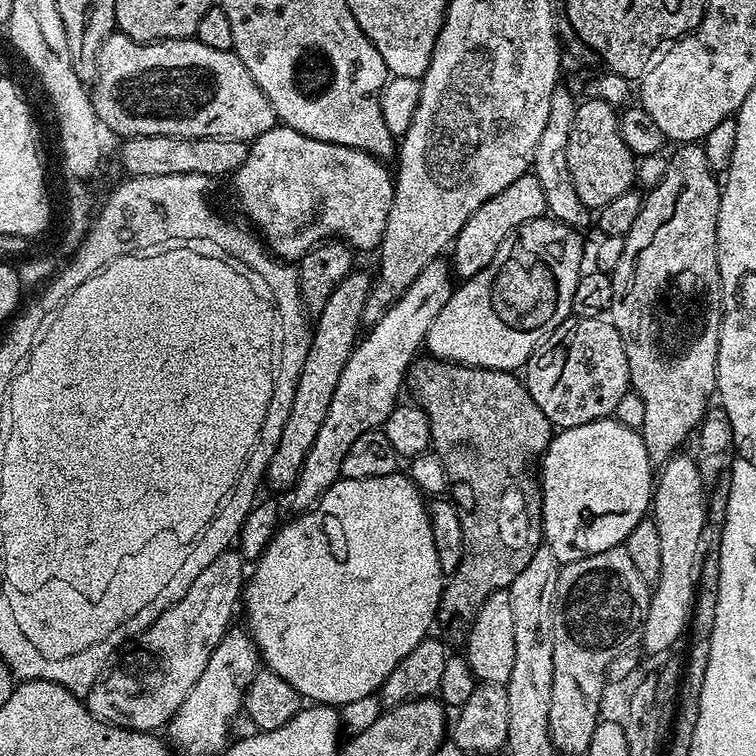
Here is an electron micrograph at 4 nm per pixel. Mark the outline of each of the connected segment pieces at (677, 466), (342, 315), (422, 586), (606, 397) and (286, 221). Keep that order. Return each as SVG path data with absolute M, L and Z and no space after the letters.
M677 454L667 460L654 480L650 516L662 538L662 570L648 597L648 613L642 633L644 652L667 653L672 650L667 648L674 647L683 632L685 635L696 600L702 559L700 543L704 540L704 523L710 508L706 503L706 485L700 467L691 455L684 455Z
M353 270L349 276L342 278L342 282L338 282L338 286L334 286L334 294L330 294L326 306L322 306L322 314L315 317L306 362L302 362L298 386L294 390L294 402L290 402L286 426L282 426L282 438L268 463L267 487L288 490L300 477L306 454L310 454L310 446L314 438L318 438L318 429L326 418L326 410L330 410L330 398L334 398L338 378L342 378L342 370L356 349L362 332L362 306L366 306L368 291L372 289L373 283L373 277L368 277L360 270Z
M403 471L391 472L382 478L358 478L357 480L339 479L328 487L322 498L311 508L296 514L292 521L281 523L274 538L266 546L253 570L247 577L242 593L242 612L248 615L246 631L256 644L260 659L278 678L286 678L294 690L305 701L312 704L343 706L358 698L366 698L379 693L386 678L429 635L432 624L437 623L436 611L440 605L440 595L446 583L446 577L438 566L438 554L434 550L434 534L430 530L430 518L425 497L416 483Z
M569 318L552 332L546 346L532 353L526 365L530 398L557 429L609 419L622 394L630 391L630 366L618 330L604 318Z
M277 126L251 141L246 162L231 174L230 182L241 210L252 219L251 227L266 245L267 251L285 262L296 262L315 244L333 238L345 241L353 250L361 248L368 252L371 248L372 251L379 249L386 230L386 218L390 214L394 187L394 176L388 167L385 161L369 152L327 144L293 128Z

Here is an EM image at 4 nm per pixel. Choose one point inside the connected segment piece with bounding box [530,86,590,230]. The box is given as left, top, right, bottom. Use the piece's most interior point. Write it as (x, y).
(549, 165)

